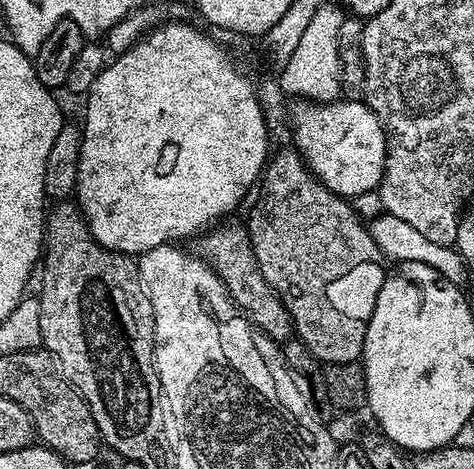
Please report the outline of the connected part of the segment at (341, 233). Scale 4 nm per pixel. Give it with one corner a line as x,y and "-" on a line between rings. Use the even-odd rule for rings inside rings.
295,148
280,150
277,154
275,151
275,153
271,155
271,158
265,165
262,181
258,186
258,191
259,190
260,195
257,196
256,203
253,204
252,211
249,212
248,219
246,219
248,239
252,245
254,256
258,260
258,268
262,272
262,276
266,276
268,283
276,289
276,294
284,302
285,308
288,309
288,315
292,317
295,337
304,342
306,348
310,348
310,352
322,364
357,361
364,352
366,330
360,330
360,322
352,322
352,318
344,318
344,314
336,314
336,310
332,310
332,306
328,306
328,302
324,302
324,282
328,282
328,278
324,278
324,274
328,274
328,270
320,270
320,266
328,266
328,254
352,254
352,258
372,258
372,254
381,254
378,244
374,244
374,240
370,236
365,219
357,216
356,209
352,207
349,199
341,198
339,194
330,192
330,188
326,188
312,175
312,171
308,169
308,165
304,163
304,157
300,155
300,151

